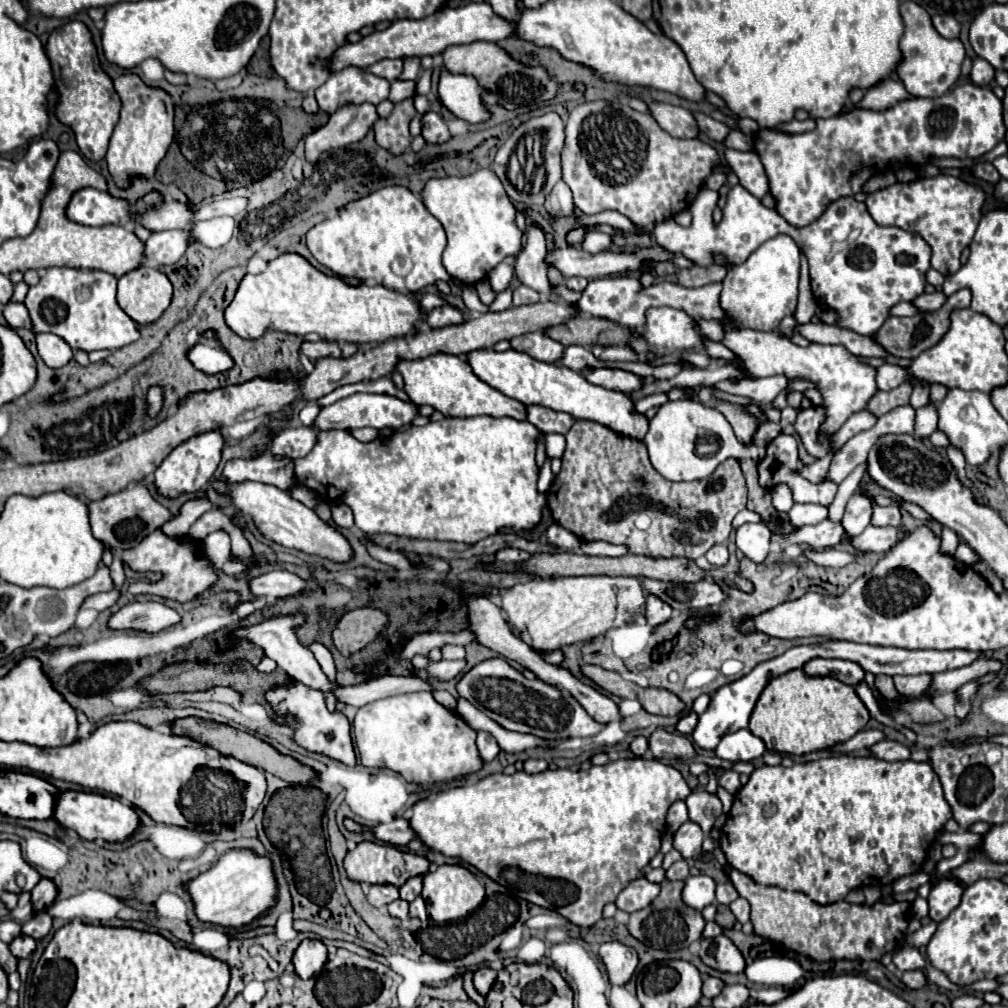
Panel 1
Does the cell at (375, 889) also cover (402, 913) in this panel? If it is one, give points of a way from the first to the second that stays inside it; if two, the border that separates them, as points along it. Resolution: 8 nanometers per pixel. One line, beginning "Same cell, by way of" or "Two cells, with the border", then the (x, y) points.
Two cells, with the border (384, 909), (388, 904), (391, 904), (394, 900), (399, 899)

